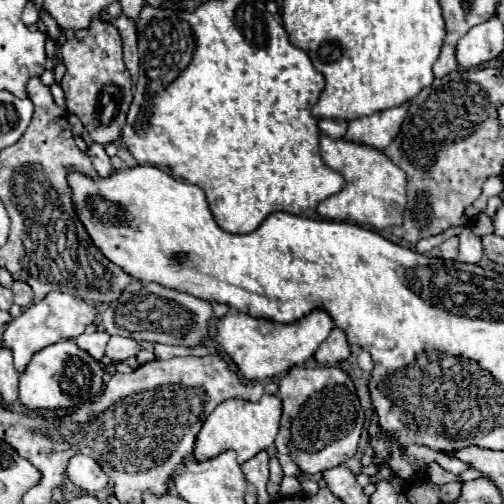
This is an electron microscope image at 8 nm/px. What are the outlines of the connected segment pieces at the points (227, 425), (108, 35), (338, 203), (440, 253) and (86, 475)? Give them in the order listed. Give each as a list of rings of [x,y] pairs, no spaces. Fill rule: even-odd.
[[[264,394],[260,402],[246,402],[246,400],[226,400],[222,402],[204,422],[196,446],[194,446],[194,458],[196,460],[208,460],[210,456],[216,456],[224,450],[236,450],[238,462],[244,464],[252,456],[256,456],[260,450],[266,450],[274,444],[274,438],[278,434],[282,416],[282,400],[276,394]]]
[[[94,18],[88,28],[76,30],[72,38],[64,42],[60,54],[68,68],[62,78],[66,110],[82,120],[94,142],[116,142],[132,102],[132,78],[122,60],[122,40],[118,30],[112,24]]]
[[[320,134],[322,160],[346,178],[346,188],[318,204],[318,214],[328,220],[342,220],[350,224],[368,224],[378,230],[402,224],[406,208],[406,174],[378,148],[356,144],[346,138],[330,138]]]
[[[452,236],[452,238],[444,240],[440,246],[432,248],[430,254],[436,258],[444,258],[444,260],[456,260],[456,250],[458,250],[458,238]]]
[[[76,454],[70,458],[66,466],[66,476],[70,478],[72,484],[76,484],[88,494],[96,494],[110,482],[108,476],[102,472],[102,468],[96,464],[96,460],[84,454]]]

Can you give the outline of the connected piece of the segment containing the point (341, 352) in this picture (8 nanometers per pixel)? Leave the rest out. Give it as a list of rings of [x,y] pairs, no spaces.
[[[334,328],[330,336],[320,344],[320,348],[314,354],[316,362],[322,366],[334,366],[350,358],[350,344],[346,340],[346,332],[340,328]]]

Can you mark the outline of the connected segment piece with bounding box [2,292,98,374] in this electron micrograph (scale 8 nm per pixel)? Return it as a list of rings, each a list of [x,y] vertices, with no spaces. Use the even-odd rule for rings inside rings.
[[[50,292],[50,294],[46,294],[46,298],[42,302],[32,304],[18,318],[12,318],[12,322],[8,324],[8,328],[2,336],[2,344],[12,350],[14,366],[22,374],[34,352],[42,350],[48,344],[80,336],[86,330],[86,326],[90,326],[96,320],[96,316],[98,316],[96,304],[92,304],[80,296],[74,296],[74,294]]]

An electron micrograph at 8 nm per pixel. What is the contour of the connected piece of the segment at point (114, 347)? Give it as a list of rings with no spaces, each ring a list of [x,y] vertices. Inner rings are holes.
[[[112,336],[106,346],[106,356],[110,356],[112,360],[126,360],[130,356],[136,356],[138,352],[140,352],[140,344],[136,340],[122,336]]]

